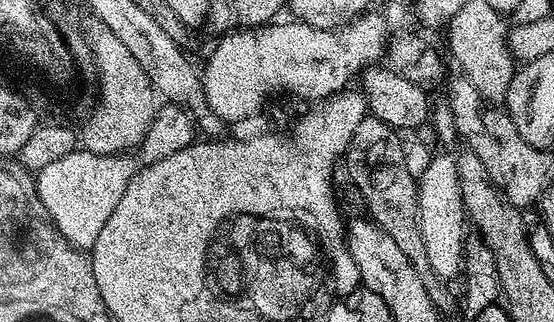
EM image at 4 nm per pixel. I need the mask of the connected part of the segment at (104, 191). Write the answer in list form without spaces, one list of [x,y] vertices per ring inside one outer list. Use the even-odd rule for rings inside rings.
[[[174,105],[164,107],[164,111],[162,108],[156,114],[133,153],[98,155],[76,149],[38,170],[34,176],[38,206],[71,246],[80,249],[94,247],[101,229],[105,229],[105,221],[113,217],[113,209],[117,209],[117,201],[121,201],[121,193],[125,193],[135,172],[177,153],[196,138],[192,116],[186,110]]]

